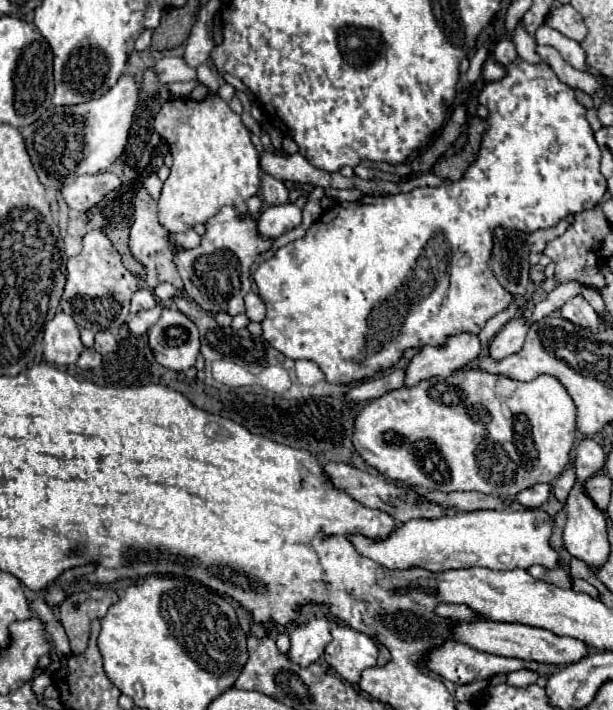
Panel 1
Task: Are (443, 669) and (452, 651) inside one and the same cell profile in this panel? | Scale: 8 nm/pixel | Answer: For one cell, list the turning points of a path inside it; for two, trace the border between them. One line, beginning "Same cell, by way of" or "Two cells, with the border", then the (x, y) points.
Same cell, by way of (442, 660)

